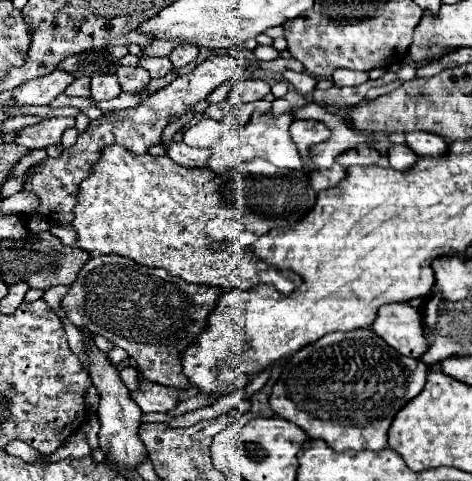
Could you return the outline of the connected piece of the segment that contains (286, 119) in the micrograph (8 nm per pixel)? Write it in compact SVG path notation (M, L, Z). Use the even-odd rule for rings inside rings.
M254 112L248 124L238 128L238 136L232 134L232 136L220 138L212 146L212 158L208 160L208 168L212 168L214 172L226 172L226 170L234 168L236 164L240 164L244 160L264 158L264 160L270 160L272 164L276 164L278 168L302 170L304 164L300 160L300 154L298 154L296 144L292 142L292 136L290 136L290 124L294 120L296 120L294 118L294 112L286 112L286 114L280 114L280 116L274 116L272 112L268 112L268 114Z

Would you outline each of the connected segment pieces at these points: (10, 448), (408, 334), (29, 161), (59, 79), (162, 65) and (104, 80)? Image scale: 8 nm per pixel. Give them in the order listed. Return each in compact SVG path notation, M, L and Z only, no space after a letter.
M20 440L10 442L6 446L5 450L9 454L20 457L28 463L45 462L44 455L40 454L39 452L36 452L34 448Z
M386 304L380 308L372 330L404 356L420 358L428 350L422 312L410 304Z
M34 149L30 151L29 154L26 156L22 157L18 164L12 168L10 172L11 177L16 177L16 176L22 176L22 174L25 173L26 169L32 167L33 165L40 163L40 156L47 158L48 154L46 152L46 149Z
M56 70L52 74L34 78L32 82L20 84L18 88L14 88L14 100L18 104L36 104L36 106L46 106L50 104L58 94L62 94L66 90L68 84L72 84L74 78L70 72L64 70Z
M166 56L164 58L142 58L138 62L138 66L148 70L150 78L162 78L172 70L172 64L170 64L170 60Z
M100 74L92 78L92 100L112 100L120 96L116 74Z

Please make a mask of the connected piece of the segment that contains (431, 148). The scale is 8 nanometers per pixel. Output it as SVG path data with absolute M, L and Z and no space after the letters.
M408 132L406 134L408 146L418 156L444 156L448 152L446 140L440 140L440 136L432 136L430 132Z

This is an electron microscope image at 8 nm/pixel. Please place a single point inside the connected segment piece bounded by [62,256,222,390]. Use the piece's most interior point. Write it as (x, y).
(151, 314)

